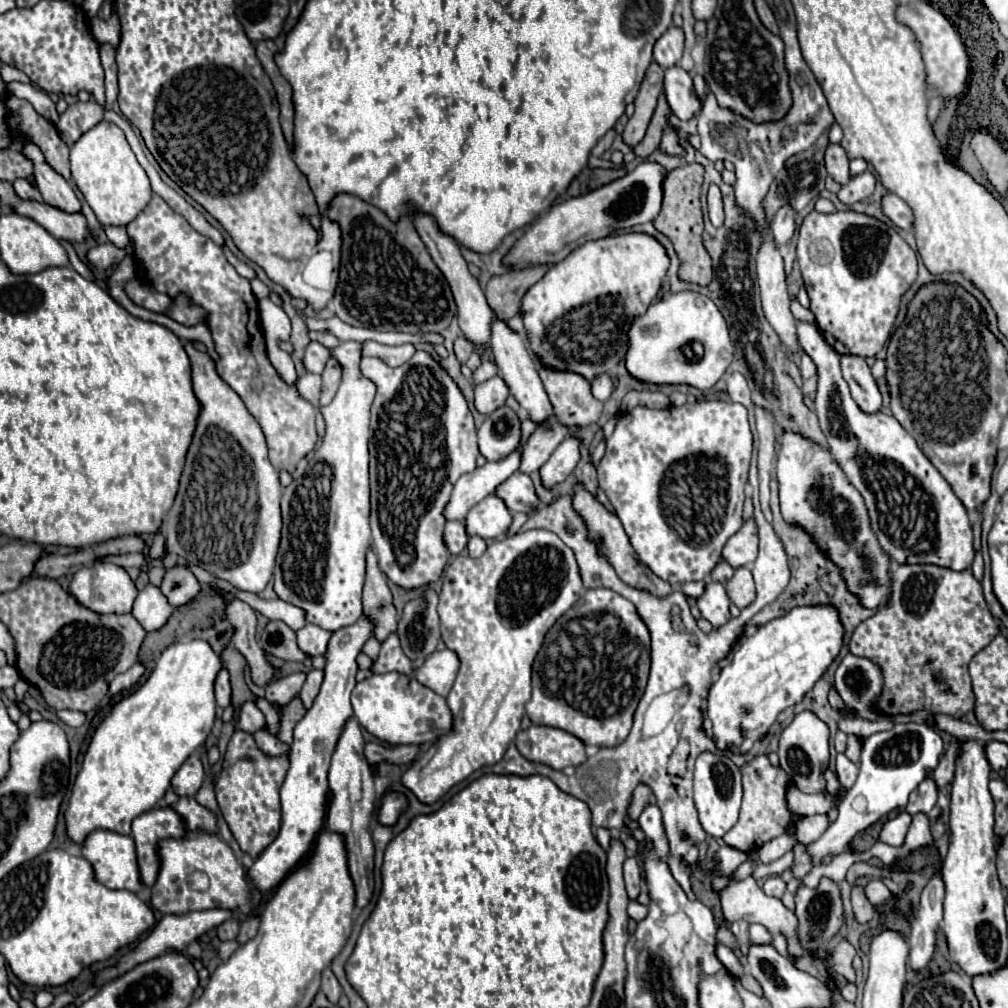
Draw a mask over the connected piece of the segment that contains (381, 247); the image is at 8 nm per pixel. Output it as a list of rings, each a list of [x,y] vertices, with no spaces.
[[[338,194],[328,218],[342,230],[340,280],[330,302],[340,320],[370,330],[410,334],[442,332],[450,326],[456,316],[452,292],[406,216],[394,224],[376,206],[350,194]]]

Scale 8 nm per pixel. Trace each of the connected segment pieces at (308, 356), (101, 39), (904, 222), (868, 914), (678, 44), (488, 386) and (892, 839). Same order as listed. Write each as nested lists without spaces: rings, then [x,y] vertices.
[[[310,342],[304,354],[304,368],[310,370],[324,370],[326,366],[326,356],[328,356],[328,348],[324,348],[320,342]]]
[[[92,18],[90,24],[90,32],[94,36],[94,40],[98,40],[98,44],[110,44],[110,46],[118,46],[120,40],[120,22],[116,18],[116,22],[108,22],[102,18]]]
[[[886,194],[882,198],[882,210],[884,214],[902,230],[912,230],[912,224],[914,224],[914,212],[912,208],[902,200],[898,198],[896,194]]]
[[[854,886],[852,888],[852,908],[854,908],[854,914],[856,914],[856,920],[858,922],[870,922],[876,912],[874,912],[874,906],[868,902],[866,894],[864,894],[864,886]]]
[[[670,26],[654,44],[654,60],[662,68],[670,68],[678,64],[684,50],[684,32],[682,28]]]
[[[494,376],[474,388],[474,406],[480,414],[490,414],[496,408],[504,406],[510,390],[506,388],[506,382],[500,376]]]
[[[902,812],[894,820],[888,820],[880,832],[880,840],[890,846],[902,846],[906,832],[910,828],[910,822],[912,822],[912,816],[908,812]]]

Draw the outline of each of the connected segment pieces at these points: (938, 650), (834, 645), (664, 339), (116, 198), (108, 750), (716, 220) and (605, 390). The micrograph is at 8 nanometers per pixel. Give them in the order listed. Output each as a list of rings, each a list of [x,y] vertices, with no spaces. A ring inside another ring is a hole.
[[[900,564],[892,574],[892,580],[892,598],[888,604],[872,618],[862,622],[852,632],[848,644],[852,654],[870,658],[884,672],[884,690],[876,704],[878,712],[884,716],[898,716],[926,708],[932,714],[944,712],[954,718],[962,718],[968,710],[974,708],[976,702],[968,676],[968,662],[986,644],[990,644],[990,640],[994,640],[1000,630],[1000,622],[986,606],[982,584],[974,578],[970,568],[954,572],[952,568],[938,568],[934,564]]]
[[[800,606],[800,608],[792,608],[786,616],[776,618],[776,620],[770,620],[768,624],[760,626],[748,640],[744,640],[742,644],[738,644],[738,646],[726,656],[726,660],[720,664],[720,674],[718,674],[718,678],[714,680],[714,684],[710,686],[708,698],[706,698],[706,716],[712,720],[712,740],[716,742],[716,748],[718,748],[718,750],[726,750],[726,748],[728,748],[728,750],[734,752],[734,754],[748,754],[748,752],[752,750],[752,746],[754,746],[756,742],[760,742],[760,740],[768,734],[768,730],[770,730],[772,724],[778,720],[778,716],[780,716],[788,706],[798,704],[798,702],[804,698],[804,694],[820,680],[820,676],[826,672],[826,668],[828,668],[828,666],[832,664],[832,660],[838,656],[840,646],[842,646],[842,624],[840,624],[840,620],[838,620],[836,610],[830,608],[830,606]]]
[[[678,292],[654,302],[644,316],[638,316],[628,332],[626,368],[644,382],[652,384],[690,384],[700,390],[712,388],[732,362],[734,346],[730,332],[718,306],[700,292]],[[700,342],[704,356],[700,360],[688,360],[684,346]]]
[[[100,122],[70,146],[72,180],[102,226],[126,226],[150,202],[152,188],[144,168],[138,164],[124,132],[110,122]]]
[[[206,640],[174,642],[160,654],[148,680],[102,720],[64,814],[74,842],[82,842],[98,828],[128,836],[132,820],[162,800],[176,770],[204,744],[214,726],[214,680],[222,668],[222,656]]]
[[[710,184],[708,190],[708,212],[710,212],[710,222],[712,226],[722,226],[724,224],[724,210],[722,210],[722,194],[716,184]]]
[[[600,374],[596,380],[592,380],[592,394],[600,400],[600,402],[606,402],[612,394],[614,386],[612,386],[612,380],[608,374]]]

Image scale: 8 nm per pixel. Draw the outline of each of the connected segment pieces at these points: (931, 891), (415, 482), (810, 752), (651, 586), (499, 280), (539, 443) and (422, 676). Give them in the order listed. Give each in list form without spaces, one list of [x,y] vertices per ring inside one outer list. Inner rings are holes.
[[[934,874],[920,894],[920,906],[912,922],[910,934],[910,966],[922,970],[934,952],[934,936],[942,920],[942,900],[944,900],[944,880]]]
[[[418,350],[412,360],[400,368],[390,368],[382,360],[372,358],[372,382],[376,384],[370,422],[370,528],[374,538],[374,552],[378,556],[380,570],[394,584],[402,588],[426,586],[442,576],[448,562],[448,550],[442,542],[446,524],[442,510],[450,498],[454,482],[462,474],[476,468],[476,458],[480,452],[474,420],[454,380],[424,350]]]
[[[804,710],[804,712],[796,714],[792,724],[780,736],[778,756],[780,756],[782,770],[792,776],[798,790],[802,790],[806,794],[826,792],[824,770],[828,768],[828,758],[830,758],[830,730],[814,712]]]
[[[580,484],[574,488],[574,508],[584,516],[586,524],[588,524],[588,530],[590,530],[590,536],[602,540],[602,552],[604,552],[604,556],[610,560],[610,564],[616,568],[618,576],[620,576],[626,584],[630,584],[630,586],[634,586],[634,588],[648,590],[648,592],[652,592],[652,594],[656,594],[656,596],[666,596],[666,594],[672,592],[672,586],[670,586],[668,582],[664,582],[662,578],[658,578],[654,572],[650,572],[650,570],[638,560],[634,548],[632,548],[632,544],[630,544],[624,528],[622,528],[622,522],[618,520],[618,516],[616,516],[616,514],[610,514],[610,512],[608,512],[592,494],[588,494]]]
[[[530,266],[524,270],[508,270],[502,276],[490,278],[486,284],[486,300],[498,320],[508,322],[520,308],[520,300],[546,272],[546,266]]]
[[[556,418],[550,420],[550,426],[536,428],[536,432],[532,432],[526,444],[522,446],[518,472],[522,474],[536,472],[550,458],[550,454],[564,440],[564,436],[568,436],[568,430]]]
[[[450,648],[436,650],[418,668],[416,678],[420,684],[428,686],[436,694],[446,696],[454,684],[454,678],[458,674],[458,666],[460,666],[460,660],[454,650],[450,650]]]

